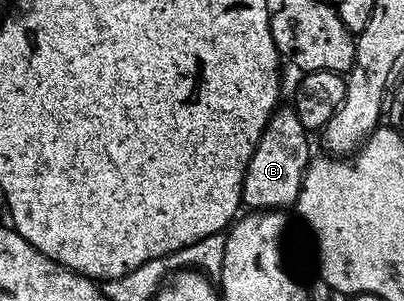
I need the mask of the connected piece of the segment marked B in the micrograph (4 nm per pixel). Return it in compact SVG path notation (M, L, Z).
M283 105L274 110L244 175L242 204L246 208L253 211L275 211L296 202L305 169L313 155L309 137L309 131L299 122L297 112L292 106Z

